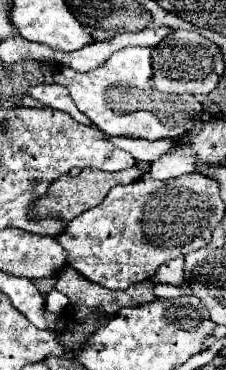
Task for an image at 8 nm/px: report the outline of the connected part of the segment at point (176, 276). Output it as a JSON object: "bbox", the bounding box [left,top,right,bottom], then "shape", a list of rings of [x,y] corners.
{"bbox":[155,256,185,286],"shape":[[[177,256],[175,260],[165,262],[157,274],[155,280],[161,284],[173,284],[173,286],[181,286],[183,284],[183,268],[185,268],[185,256]]]}

